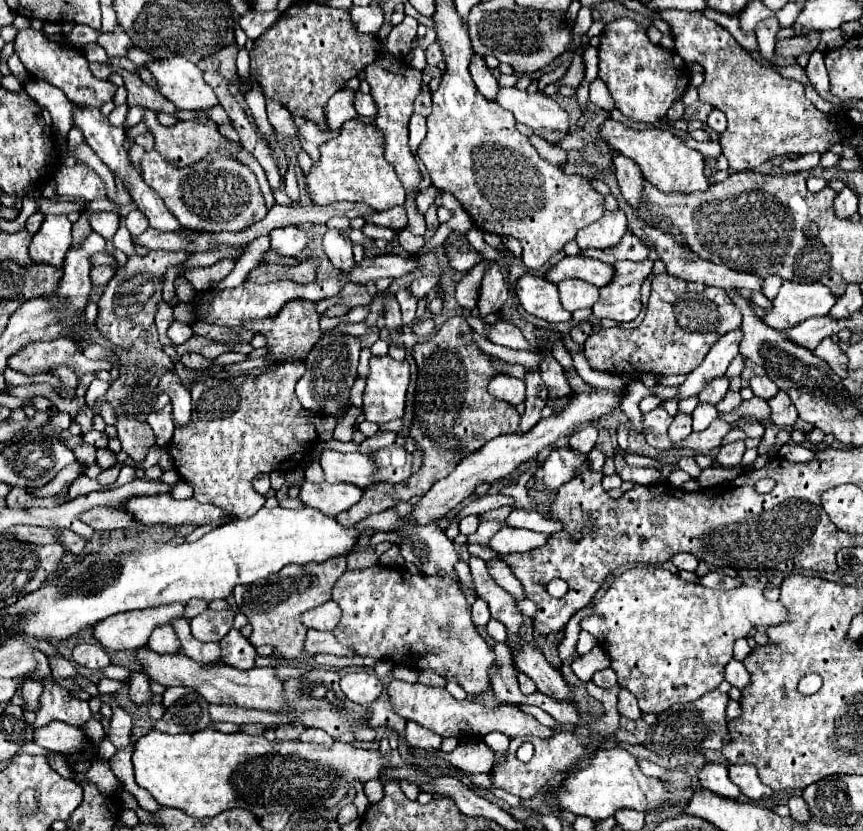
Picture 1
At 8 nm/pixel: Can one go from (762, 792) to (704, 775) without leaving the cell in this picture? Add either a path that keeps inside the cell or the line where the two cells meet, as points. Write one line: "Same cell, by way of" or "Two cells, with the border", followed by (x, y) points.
Two cells, with the border (728, 765), (729, 778), (731, 779), (731, 782), (733, 782), (733, 784), (739, 786), (742, 793)

